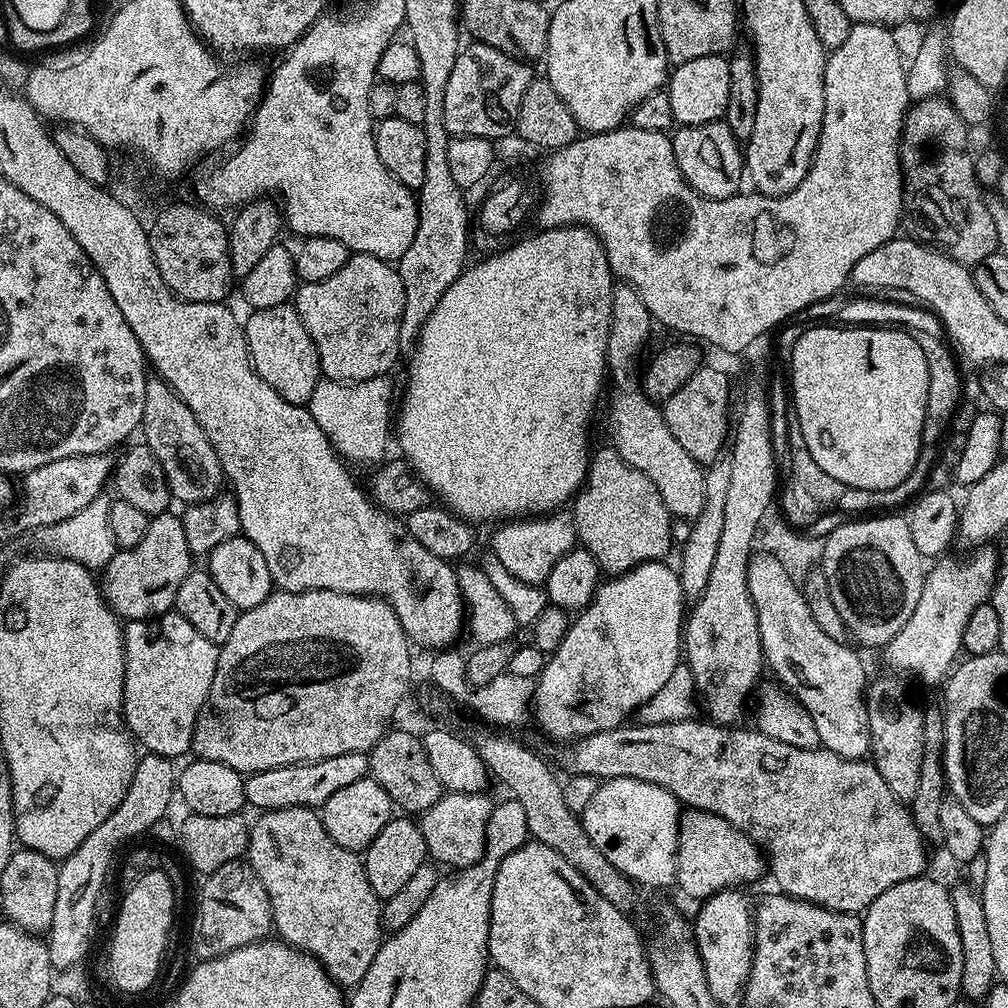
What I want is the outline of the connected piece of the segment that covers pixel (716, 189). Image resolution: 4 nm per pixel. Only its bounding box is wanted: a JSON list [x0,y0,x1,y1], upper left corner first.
[670,119,746,200]

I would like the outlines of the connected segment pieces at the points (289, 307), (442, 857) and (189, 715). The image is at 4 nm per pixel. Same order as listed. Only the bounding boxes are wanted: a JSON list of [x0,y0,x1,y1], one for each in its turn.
[[243,303,322,405],[419,791,494,869],[124,614,220,758]]

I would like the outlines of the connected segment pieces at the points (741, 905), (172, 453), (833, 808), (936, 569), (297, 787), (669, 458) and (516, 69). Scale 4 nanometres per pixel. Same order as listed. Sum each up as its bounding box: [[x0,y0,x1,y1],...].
[[694,888,756,1005],[143,374,226,506],[564,718,928,913],[882,546,998,685],[244,753,368,810],[606,282,705,522],[446,42,534,142]]

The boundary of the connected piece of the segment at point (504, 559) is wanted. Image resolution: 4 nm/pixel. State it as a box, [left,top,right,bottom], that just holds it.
[490,510,578,586]

